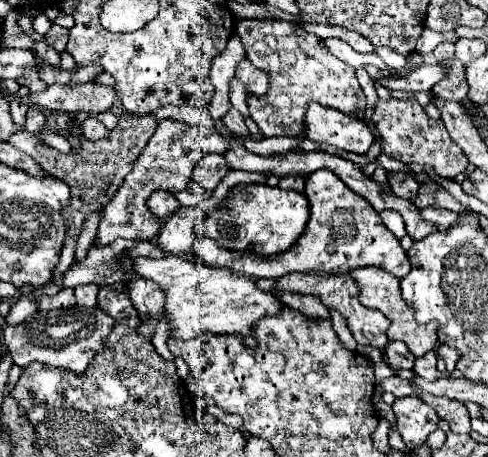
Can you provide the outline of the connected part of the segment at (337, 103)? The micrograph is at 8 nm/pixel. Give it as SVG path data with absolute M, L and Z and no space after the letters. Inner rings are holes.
M243 19L237 21L235 33L247 51L247 59L255 67L265 67L269 71L269 91L263 97L253 99L253 107L249 107L251 119L265 137L297 137L303 129L305 105L309 101L317 101L343 113L355 111L363 117L367 103L363 89L357 83L355 69L337 59L325 47L321 37L281 19Z

